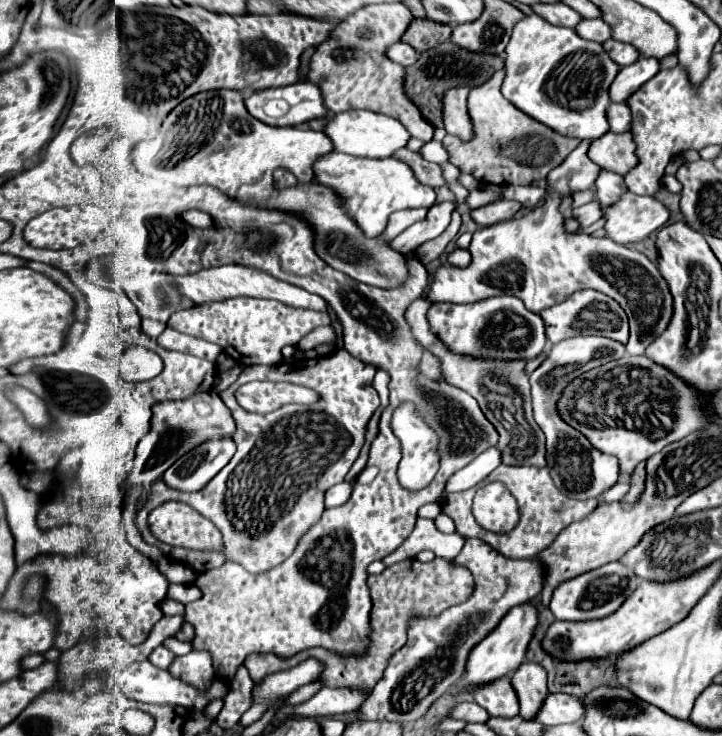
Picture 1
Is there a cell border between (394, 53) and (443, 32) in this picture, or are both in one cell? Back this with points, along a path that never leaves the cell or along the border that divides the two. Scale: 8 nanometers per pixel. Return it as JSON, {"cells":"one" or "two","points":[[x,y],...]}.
{"cells":"two","points":[[401,41],[406,42],[407,44],[409,44],[409,46],[412,46],[418,53],[420,53]]}

